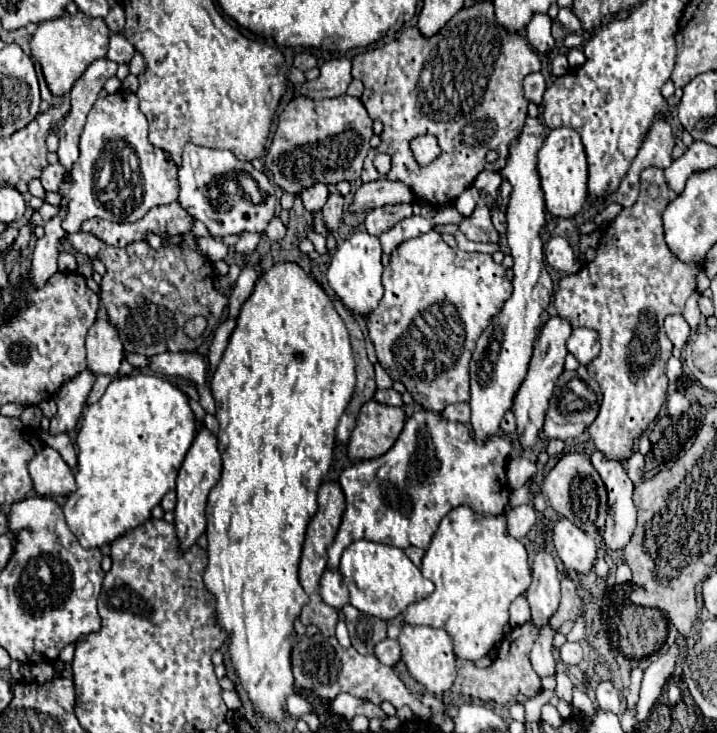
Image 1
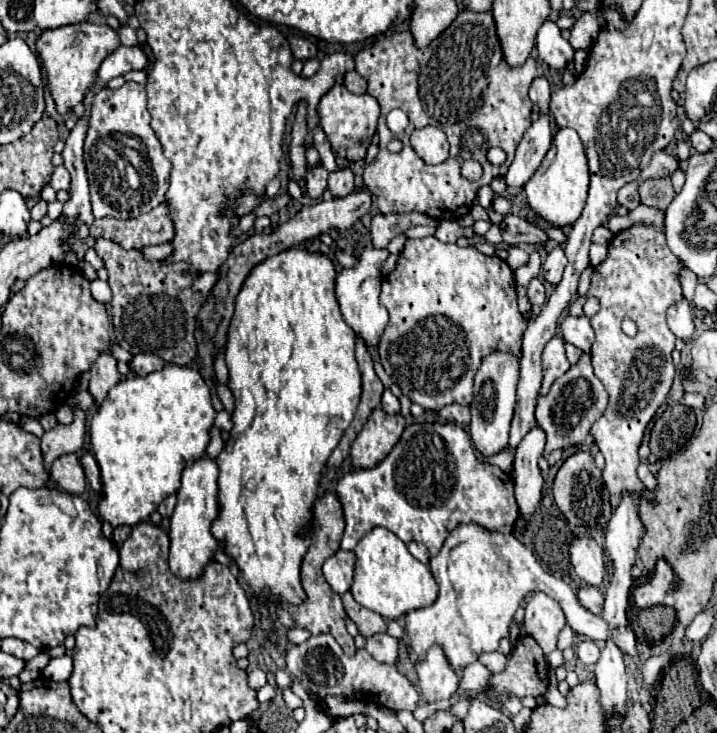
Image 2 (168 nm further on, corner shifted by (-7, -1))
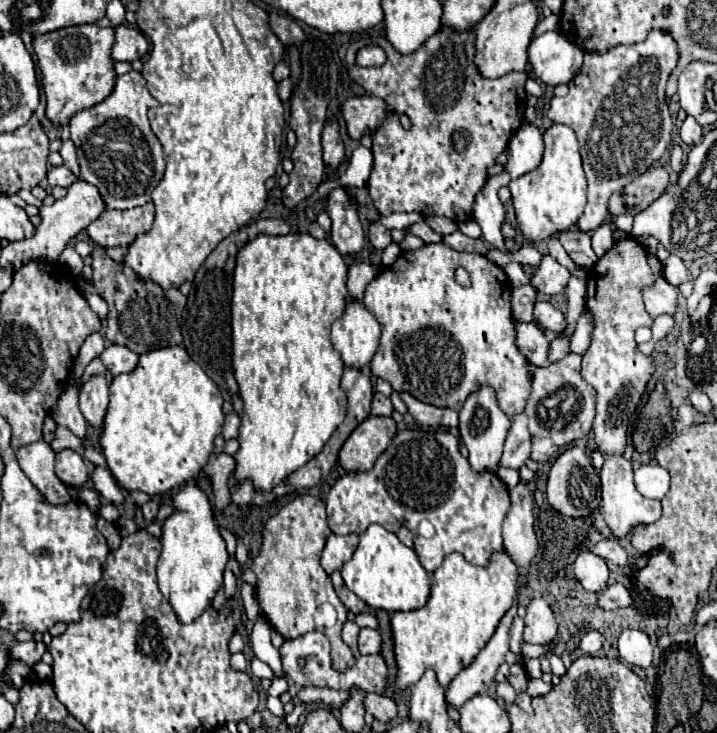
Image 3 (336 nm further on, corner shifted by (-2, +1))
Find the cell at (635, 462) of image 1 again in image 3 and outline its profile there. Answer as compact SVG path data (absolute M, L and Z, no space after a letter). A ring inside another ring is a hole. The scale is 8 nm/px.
M639 465L635 469L635 487L649 499L663 499L669 491L669 473L659 465Z

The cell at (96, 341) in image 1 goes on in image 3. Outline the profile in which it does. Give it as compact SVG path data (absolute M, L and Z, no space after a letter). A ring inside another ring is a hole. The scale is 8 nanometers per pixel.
M103 375L91 377L79 393L79 409L93 429L101 429L109 405L109 387Z

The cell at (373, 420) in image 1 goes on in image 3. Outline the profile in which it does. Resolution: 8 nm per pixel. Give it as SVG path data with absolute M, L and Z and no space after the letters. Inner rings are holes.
M367 417L343 443L339 465L345 471L369 471L377 457L389 447L395 431L391 417Z

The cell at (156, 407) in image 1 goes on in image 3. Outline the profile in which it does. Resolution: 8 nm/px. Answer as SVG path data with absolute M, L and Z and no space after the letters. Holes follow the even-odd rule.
M173 345L141 353L135 371L115 377L109 387L109 409L101 431L101 447L109 463L109 471L125 491L139 489L147 495L157 495L179 489L181 485L195 479L207 463L215 447L213 441L223 427L225 415L221 407L223 397L219 393L219 387L189 357L183 347Z

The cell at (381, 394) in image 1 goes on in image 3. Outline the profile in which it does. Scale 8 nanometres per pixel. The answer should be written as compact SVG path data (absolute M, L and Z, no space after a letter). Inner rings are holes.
M375 393L373 397L373 403L371 403L371 415L383 415L383 417L391 417L393 413L393 405L391 405L391 399L381 395L381 393Z

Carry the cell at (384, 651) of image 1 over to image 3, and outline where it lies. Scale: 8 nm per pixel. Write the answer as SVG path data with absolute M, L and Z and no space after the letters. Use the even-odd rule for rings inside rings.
M363 627L357 639L357 645L359 645L361 655L375 655L381 651L381 635L375 629Z

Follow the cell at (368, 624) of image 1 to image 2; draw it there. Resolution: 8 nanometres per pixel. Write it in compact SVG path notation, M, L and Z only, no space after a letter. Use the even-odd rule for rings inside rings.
M346 593L342 597L342 601L344 601L344 609L346 609L348 617L356 623L356 627L364 639L368 639L376 633L386 633L386 621L378 613L372 613L370 609L364 609L362 605L358 605L350 593Z

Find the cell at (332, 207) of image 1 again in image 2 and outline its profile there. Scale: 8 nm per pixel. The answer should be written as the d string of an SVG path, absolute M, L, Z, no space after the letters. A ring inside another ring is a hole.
M340 169L336 173L330 173L328 189L338 199L348 197L354 191L354 175L352 175L352 171L350 169Z

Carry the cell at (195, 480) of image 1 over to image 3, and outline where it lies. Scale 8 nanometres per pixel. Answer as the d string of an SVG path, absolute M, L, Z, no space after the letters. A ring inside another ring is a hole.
M187 485L175 495L173 505L177 509L173 515L167 517L163 525L163 549L157 563L157 583L163 597L177 613L177 619L181 623L191 623L211 605L215 593L221 589L229 553L225 549L223 537L219 535L219 519L205 489Z

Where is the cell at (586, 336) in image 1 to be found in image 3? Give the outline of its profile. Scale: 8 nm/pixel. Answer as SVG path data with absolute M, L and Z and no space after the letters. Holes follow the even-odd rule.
M537 301L535 309L533 309L533 323L541 329L541 331L551 331L551 333L561 333L565 329L565 317L559 309L555 309L551 303L547 301Z

